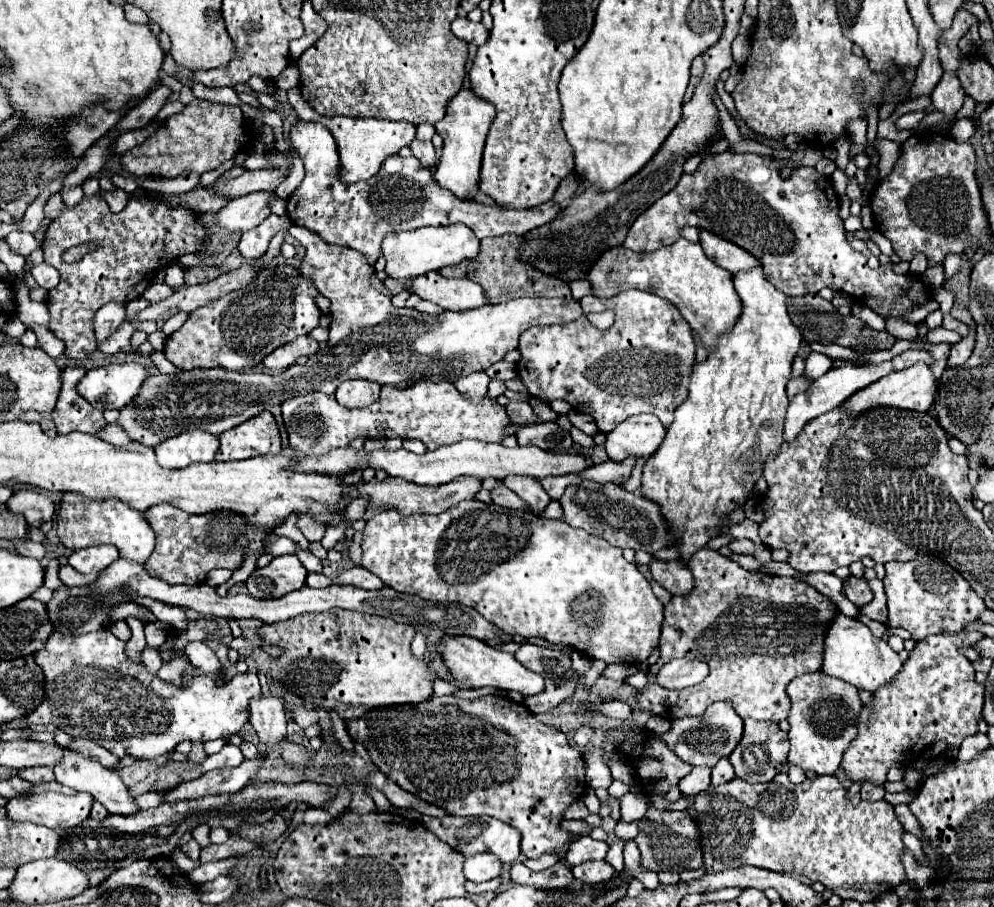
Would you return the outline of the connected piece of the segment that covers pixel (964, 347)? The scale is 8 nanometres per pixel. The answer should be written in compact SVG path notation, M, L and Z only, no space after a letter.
M970 327L967 337L962 338L960 342L952 345L947 367L956 367L962 365L970 357L975 345L976 330Z

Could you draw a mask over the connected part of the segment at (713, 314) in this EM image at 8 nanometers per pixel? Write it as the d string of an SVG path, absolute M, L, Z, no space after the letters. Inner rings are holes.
M679 237L667 247L659 247L651 253L635 253L625 247L609 249L589 271L587 281L593 285L597 297L613 297L625 289L645 289L671 303L675 303L685 321L695 329L707 349L717 341L717 335L729 331L741 313L741 301L733 287L733 275L715 265L701 249L699 243L691 243Z

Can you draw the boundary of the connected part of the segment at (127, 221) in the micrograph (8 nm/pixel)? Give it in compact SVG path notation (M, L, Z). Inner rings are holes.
M85 195L75 207L63 205L59 217L51 221L41 247L45 261L61 275L61 283L47 295L47 307L51 313L49 329L65 341L65 355L69 359L87 359L97 345L93 333L95 311L109 301L129 303L141 297L151 285L163 255L181 257L185 253L197 253L203 237L205 229L197 223L193 211L183 207L173 209L149 199L149 195L129 199L127 207L119 213L111 213L101 195ZM85 243L95 243L97 247L75 263L63 261L65 251Z

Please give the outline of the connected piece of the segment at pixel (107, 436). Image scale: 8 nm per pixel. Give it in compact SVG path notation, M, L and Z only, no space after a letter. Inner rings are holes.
M107 425L97 433L97 437L101 437L103 441L111 445L131 445L133 443L133 439L125 435L125 429L121 429L121 425Z

